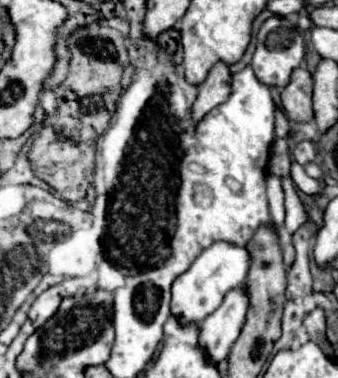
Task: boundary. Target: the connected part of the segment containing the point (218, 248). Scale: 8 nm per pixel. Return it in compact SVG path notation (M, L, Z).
M214 242L206 248L192 266L174 280L172 290L172 314L180 316L182 322L202 322L208 314L212 314L220 304L228 290L240 286L250 270L250 252L246 246L236 246L230 242Z

